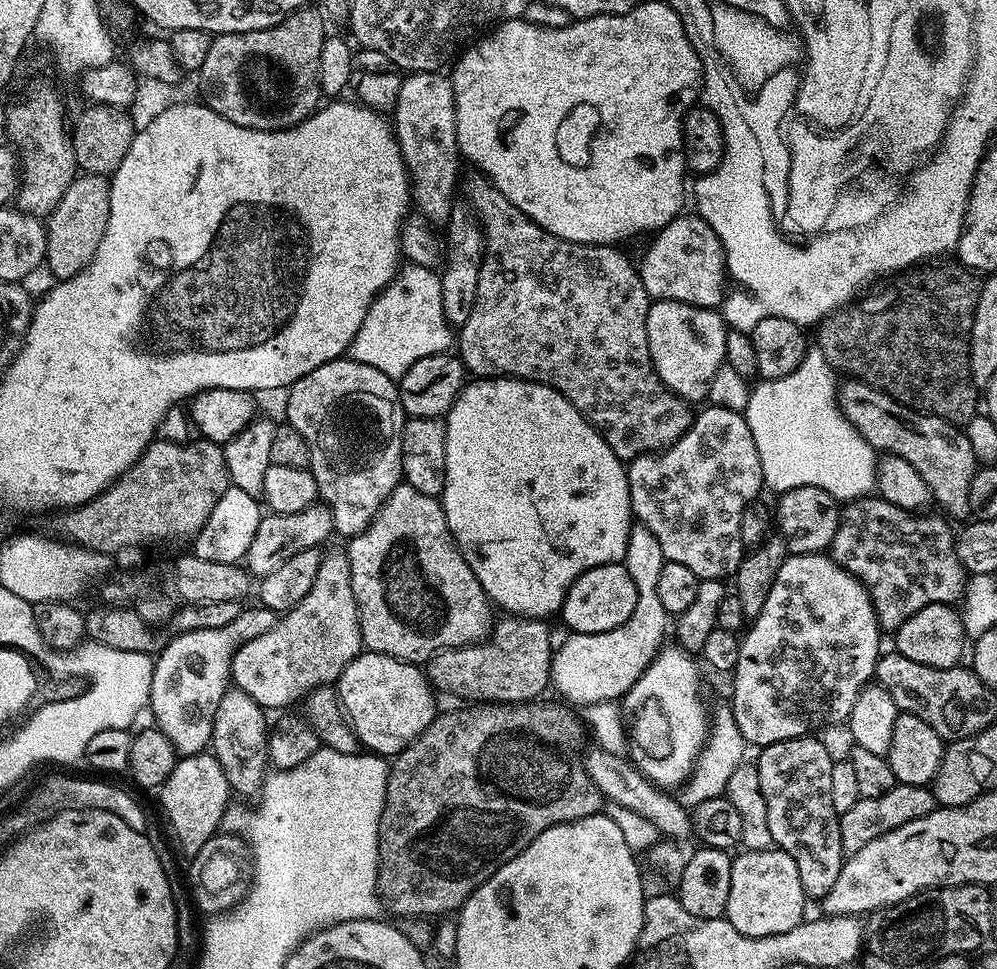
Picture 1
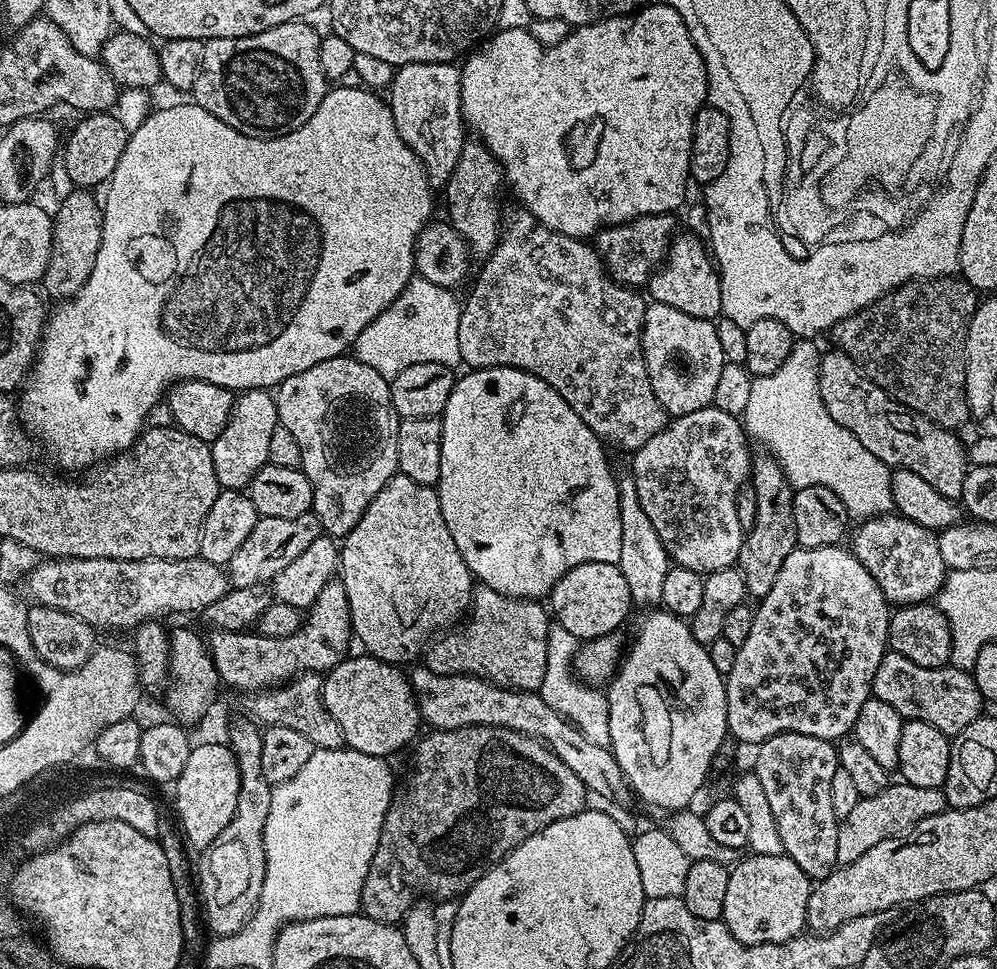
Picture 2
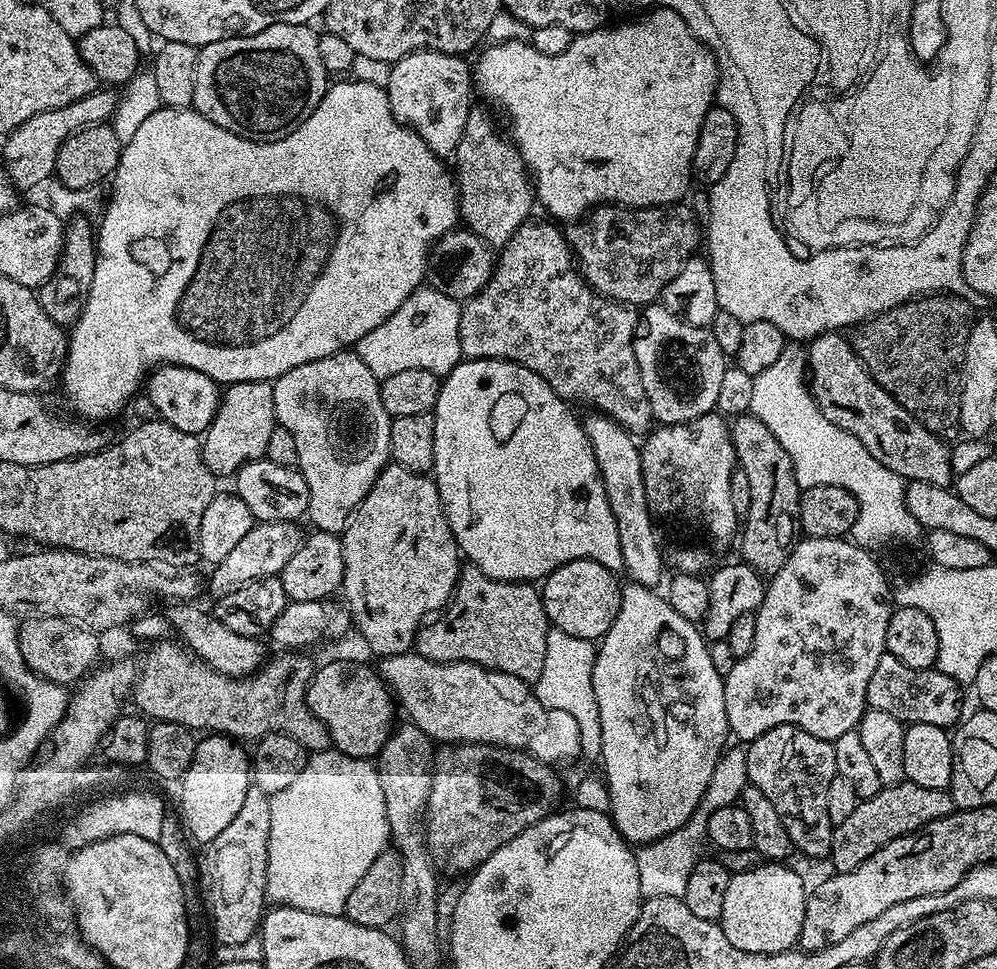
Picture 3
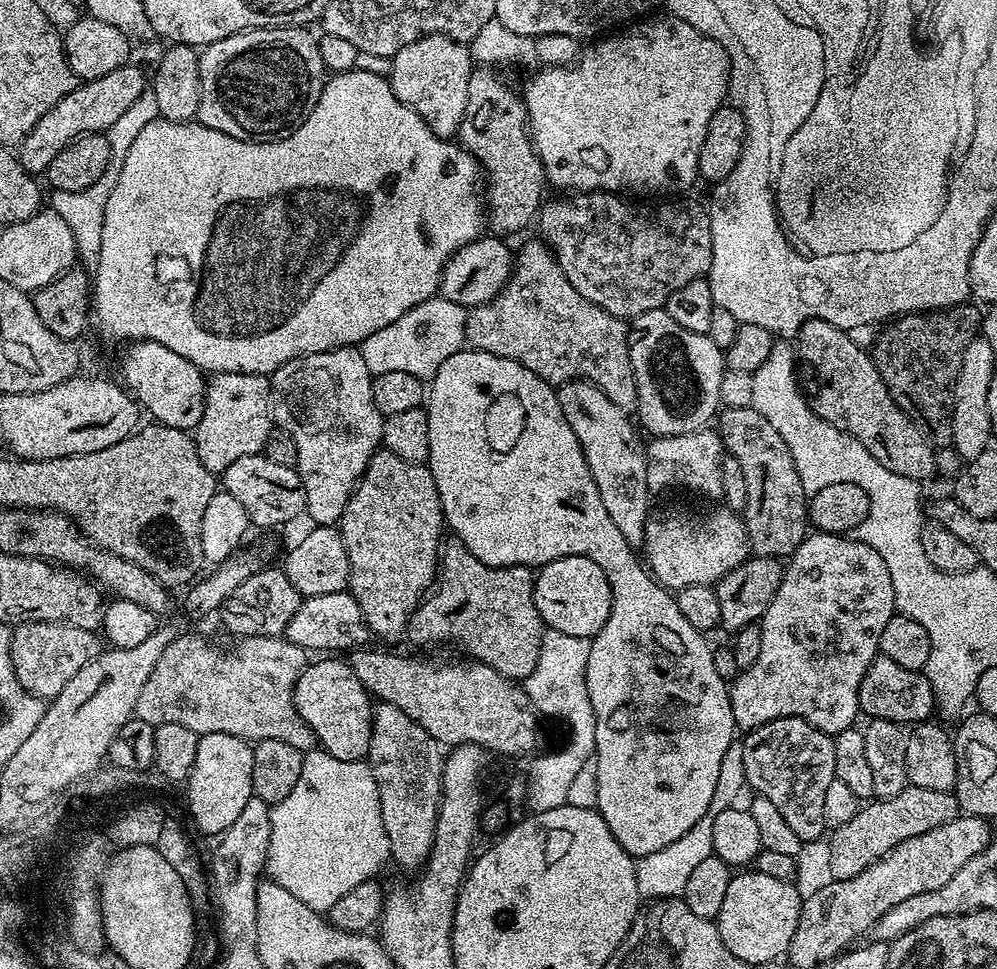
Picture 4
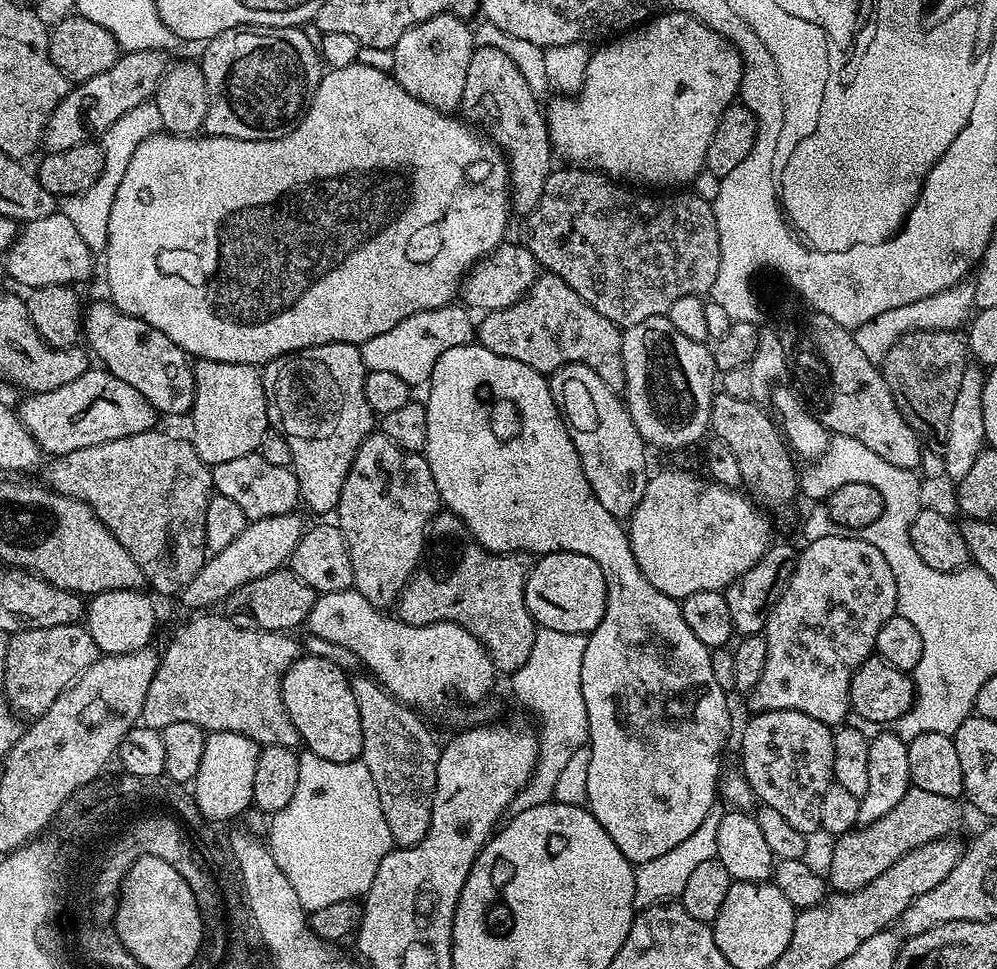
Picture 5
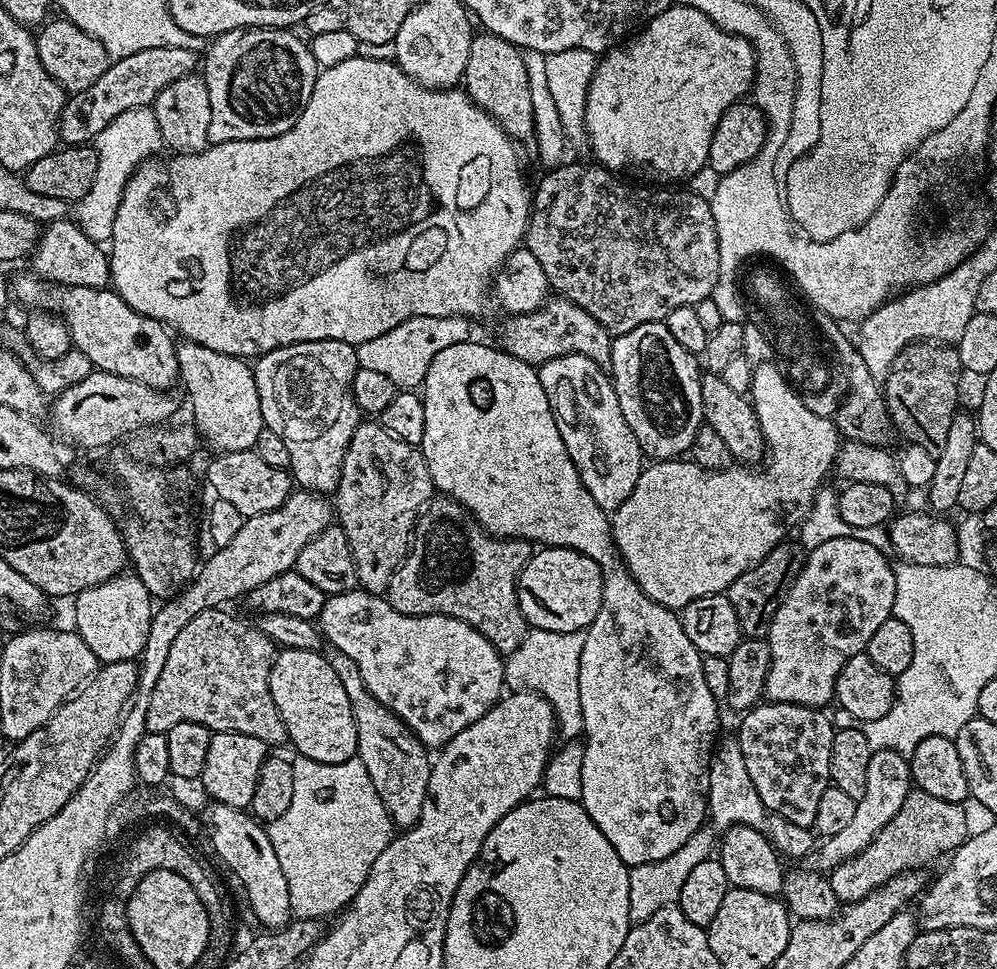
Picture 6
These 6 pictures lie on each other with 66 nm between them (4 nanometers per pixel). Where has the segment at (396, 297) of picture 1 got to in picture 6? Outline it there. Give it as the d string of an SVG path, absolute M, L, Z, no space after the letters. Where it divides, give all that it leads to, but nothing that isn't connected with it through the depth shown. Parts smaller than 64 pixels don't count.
M415 316L378 338L355 345L356 363L366 370L374 370L394 382L397 390L416 390L421 387L430 370L430 362L449 346L469 343L469 321L462 316Z

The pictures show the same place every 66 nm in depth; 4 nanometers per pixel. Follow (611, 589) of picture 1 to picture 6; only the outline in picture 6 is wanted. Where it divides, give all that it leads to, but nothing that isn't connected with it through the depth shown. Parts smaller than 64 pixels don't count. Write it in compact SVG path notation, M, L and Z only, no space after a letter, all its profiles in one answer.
M544 546L533 551L526 566L520 570L520 577L516 580L516 593L518 606L529 626L555 632L588 630L599 616L601 619L606 604L604 575L598 562L569 548Z

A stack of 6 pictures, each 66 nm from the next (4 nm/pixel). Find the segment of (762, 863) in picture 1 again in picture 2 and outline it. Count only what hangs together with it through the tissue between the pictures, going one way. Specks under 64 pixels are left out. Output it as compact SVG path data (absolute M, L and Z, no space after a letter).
M748 854L733 866L726 882L724 924L743 944L777 944L805 931L814 884L789 856Z

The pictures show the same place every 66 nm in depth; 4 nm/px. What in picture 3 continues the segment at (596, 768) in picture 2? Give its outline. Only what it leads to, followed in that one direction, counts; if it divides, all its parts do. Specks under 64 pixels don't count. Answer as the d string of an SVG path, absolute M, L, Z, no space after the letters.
M414 650L403 652L402 654L383 657L378 664L378 671L384 683L387 683L395 699L399 702L401 709L407 714L406 718L422 732L438 744L457 744L457 743L482 743L497 744L500 747L517 748L520 751L526 751L532 756L538 758L544 764L549 766L557 766L556 764L566 764L574 758L579 757L578 744L578 723L571 714L562 710L554 710L542 706L541 702L532 691L531 685L520 678L514 678L513 675L502 674L498 671L490 671L488 668L480 667L474 663L436 663L433 660L422 658Z

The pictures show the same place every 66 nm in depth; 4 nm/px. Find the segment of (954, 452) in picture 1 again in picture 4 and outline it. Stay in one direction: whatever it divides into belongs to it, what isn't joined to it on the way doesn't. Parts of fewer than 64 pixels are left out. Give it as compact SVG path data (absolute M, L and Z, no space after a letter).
M821 319L807 320L797 332L796 349L803 363L806 361L814 366L818 386L810 403L816 416L862 442L886 470L902 474L902 478L925 482L937 475L933 445L894 402L869 349L858 346L847 329Z

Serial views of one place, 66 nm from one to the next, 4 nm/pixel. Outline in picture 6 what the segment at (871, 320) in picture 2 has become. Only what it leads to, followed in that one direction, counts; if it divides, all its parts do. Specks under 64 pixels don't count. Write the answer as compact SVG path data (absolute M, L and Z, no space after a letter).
M917 342L908 344L892 363L888 376L883 380L884 401L888 407L890 424L905 437L907 443L922 446L922 450L930 450L932 456L940 456L946 446L946 434L950 434L950 422L958 415L959 376L961 374L960 359L951 343Z

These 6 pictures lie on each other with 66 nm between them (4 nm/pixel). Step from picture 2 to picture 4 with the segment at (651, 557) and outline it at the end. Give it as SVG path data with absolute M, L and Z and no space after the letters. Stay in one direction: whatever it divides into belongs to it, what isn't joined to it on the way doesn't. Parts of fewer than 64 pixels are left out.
M575 379L570 384L559 385L556 398L562 414L566 414L570 430L574 430L582 446L586 466L590 466L598 494L602 494L602 506L606 506L606 514L610 514L614 526L618 526L622 538L626 538L630 547L643 549L644 530L650 519L650 493L646 482L646 444L640 441L641 433L637 425L628 421L629 413L625 409L614 406L614 402L610 402L610 398L606 398L606 394L602 394L602 390L598 390L598 386L589 380Z

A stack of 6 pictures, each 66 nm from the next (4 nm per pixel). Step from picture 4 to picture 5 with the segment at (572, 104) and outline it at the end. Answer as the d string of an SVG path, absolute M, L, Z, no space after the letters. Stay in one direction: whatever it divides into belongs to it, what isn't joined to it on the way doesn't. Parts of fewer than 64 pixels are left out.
M665 10L653 16L651 20L623 33L619 38L612 38L601 43L597 48L600 49L597 52L595 49L588 57L586 78L578 95L575 98L556 98L560 100L554 101L549 108L547 105L548 137L552 140L555 155L559 159L561 156L564 159L561 161L569 165L599 172L609 178L623 178L625 181L637 180L640 184L657 184L660 187L657 189L660 190L676 190L681 186L691 185L697 174L705 171L706 150L710 150L710 138L714 138L714 130L718 130L718 118L722 118L722 114L737 99L740 91L744 73L744 60L740 56L740 51L719 32L710 30L710 26L698 22L690 14L675 10Z

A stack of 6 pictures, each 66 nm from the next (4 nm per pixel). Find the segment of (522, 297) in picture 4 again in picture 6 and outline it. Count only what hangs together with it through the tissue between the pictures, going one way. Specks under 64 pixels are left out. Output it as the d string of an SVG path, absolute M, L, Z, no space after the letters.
M549 298L538 310L527 312L525 316L509 315L507 319L500 332L499 347L522 362L539 366L550 358L582 354L601 366L612 363L612 333L605 330L593 316L586 314L586 310L582 310L582 306L573 300Z

